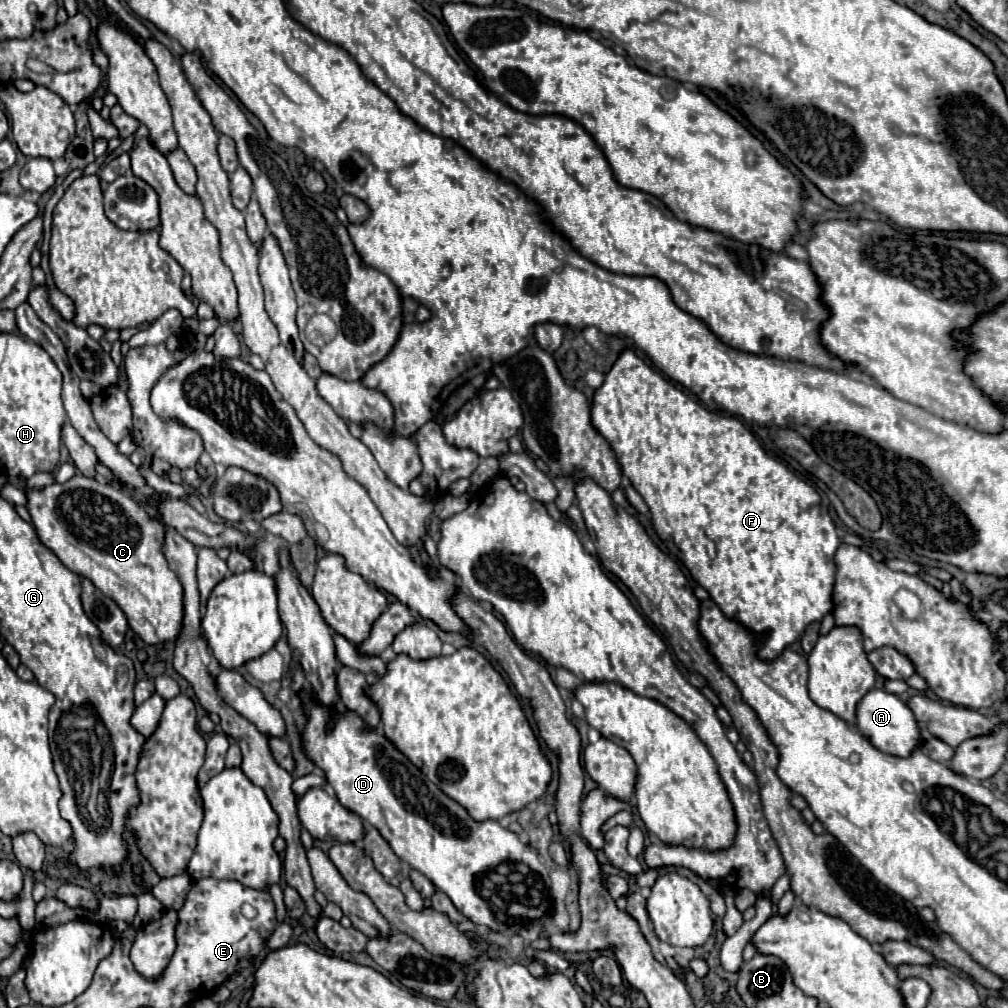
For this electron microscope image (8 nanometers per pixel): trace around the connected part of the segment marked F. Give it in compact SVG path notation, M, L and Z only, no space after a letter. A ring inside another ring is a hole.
M624 349L618 355L612 369L608 373L604 373L604 383L594 391L590 421L592 421L592 427L612 445L612 449L616 453L616 459L622 467L622 473L630 479L634 489L646 501L646 505L652 513L654 529L656 529L658 537L664 541L664 545L668 547L668 551L678 561L688 565L688 571L694 577L694 581L710 593L712 601L722 609L722 613L726 617L740 621L744 627L752 629L758 635L762 635L762 633L766 635L764 647L758 653L762 659L774 659L778 653L784 651L784 647L788 647L790 643L800 639L800 635L804 633L804 629L810 623L820 621L826 613L832 611L832 599L830 597L832 597L834 573L836 573L834 553L840 545L840 539L836 535L836 527L832 523L828 507L822 503L822 497L818 495L818 491L809 482L798 479L794 471L782 461L765 453L759 439L747 427L744 427L736 417L726 417L726 415L704 409L698 401L690 399L682 389L678 389L672 381L668 381L660 371L648 367L630 349Z

